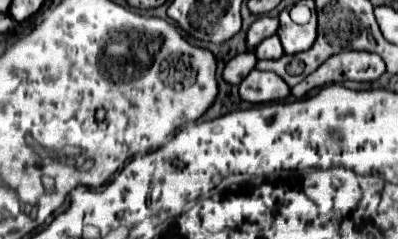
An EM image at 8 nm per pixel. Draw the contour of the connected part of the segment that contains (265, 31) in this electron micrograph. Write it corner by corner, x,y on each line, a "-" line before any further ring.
260,16
252,26
250,26
250,32
246,36
246,44
248,44
248,50
254,50
264,38
272,36
278,32
278,18
270,18
270,16

